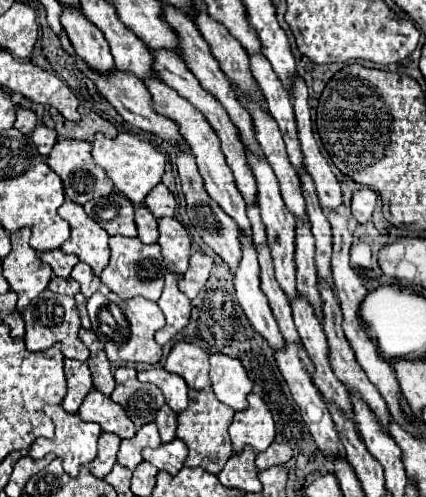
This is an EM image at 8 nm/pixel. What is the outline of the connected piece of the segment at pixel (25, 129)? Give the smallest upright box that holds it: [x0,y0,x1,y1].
[14,107,36,135]

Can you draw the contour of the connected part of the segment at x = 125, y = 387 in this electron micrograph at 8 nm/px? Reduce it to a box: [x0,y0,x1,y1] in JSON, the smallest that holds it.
[110,367,164,427]

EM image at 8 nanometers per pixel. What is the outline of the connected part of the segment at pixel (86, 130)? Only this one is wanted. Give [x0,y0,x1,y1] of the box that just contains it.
[50,109,118,141]

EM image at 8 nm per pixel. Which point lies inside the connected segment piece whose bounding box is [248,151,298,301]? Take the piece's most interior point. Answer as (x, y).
(279, 222)

